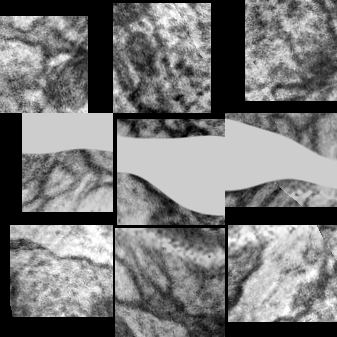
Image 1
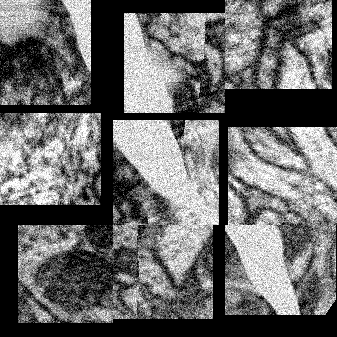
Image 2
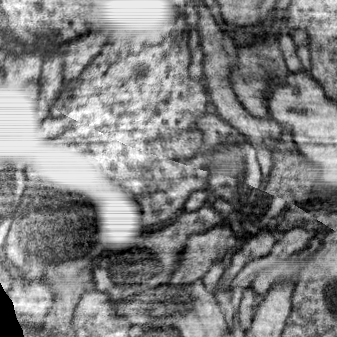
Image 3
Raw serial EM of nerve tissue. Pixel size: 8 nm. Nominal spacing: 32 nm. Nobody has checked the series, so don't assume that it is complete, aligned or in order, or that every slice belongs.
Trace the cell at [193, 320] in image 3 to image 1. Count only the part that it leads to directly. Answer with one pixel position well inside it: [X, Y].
[57, 182]

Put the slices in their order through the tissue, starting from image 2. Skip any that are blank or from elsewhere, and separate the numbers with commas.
2, 1, 3

